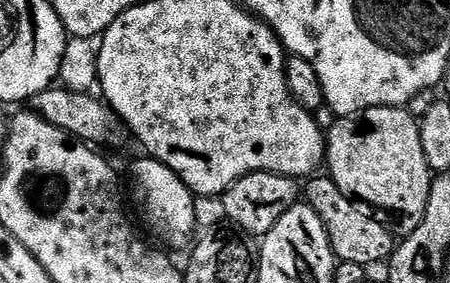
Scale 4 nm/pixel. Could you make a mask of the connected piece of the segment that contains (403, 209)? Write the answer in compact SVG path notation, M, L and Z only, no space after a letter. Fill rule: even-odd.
M371 106L357 114L336 117L331 131L328 129L325 134L325 170L335 189L356 212L388 232L413 231L422 224L433 177L425 152L421 152L416 119L411 119L407 112L397 106Z

